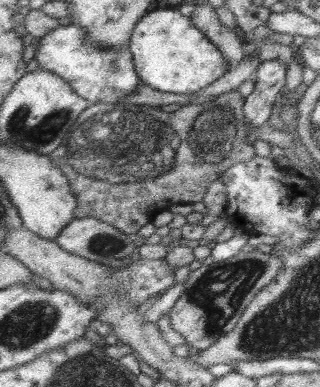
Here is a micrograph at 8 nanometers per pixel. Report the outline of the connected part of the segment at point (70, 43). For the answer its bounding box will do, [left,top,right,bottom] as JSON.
[33,22,142,104]

